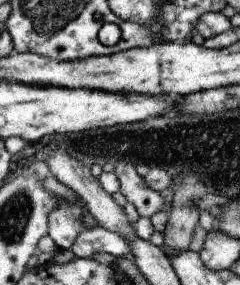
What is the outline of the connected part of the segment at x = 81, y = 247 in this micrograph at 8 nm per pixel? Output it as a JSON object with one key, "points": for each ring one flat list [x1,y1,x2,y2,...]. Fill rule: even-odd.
{"points":[[101,226,83,230,72,245,72,252,79,258,93,258,100,252,122,257,132,253,133,244,119,232,112,232]]}

